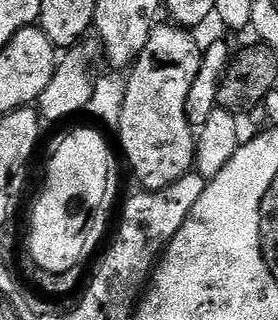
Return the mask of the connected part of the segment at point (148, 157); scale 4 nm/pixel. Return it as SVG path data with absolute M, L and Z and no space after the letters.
M157 24L150 33L146 47L133 62L127 74L126 96L123 97L121 115L115 125L115 131L121 137L121 150L129 161L135 177L146 190L162 190L184 174L194 169L197 156L197 139L195 128L187 120L187 92L191 92L191 84L195 84L195 76L199 76L202 47L192 38L188 29L176 24Z

